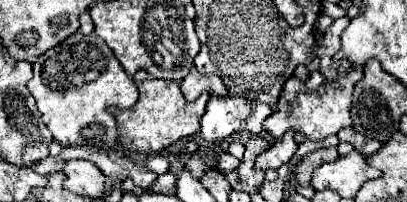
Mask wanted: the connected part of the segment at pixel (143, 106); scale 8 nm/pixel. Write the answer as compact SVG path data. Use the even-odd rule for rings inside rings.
M143 69L135 73L135 83L139 89L139 101L129 109L109 109L117 123L119 123L119 141L129 151L139 153L161 153L171 143L175 143L181 137L195 135L199 131L199 119L205 113L205 105L209 101L209 93L203 93L195 103L185 101L183 93L179 91L179 85L175 81L163 81L153 79Z

